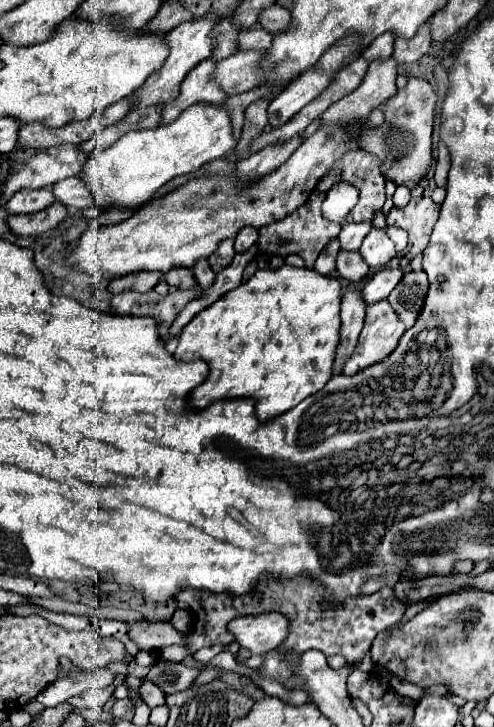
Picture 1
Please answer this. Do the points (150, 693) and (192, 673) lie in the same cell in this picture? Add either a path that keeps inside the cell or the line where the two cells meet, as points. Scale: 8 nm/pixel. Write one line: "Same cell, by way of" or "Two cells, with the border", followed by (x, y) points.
Two cells, with the border (144, 678), (150, 680), (152, 683), (158, 684), (159, 688), (163, 689), (163, 692), (165, 692), (166, 695)

